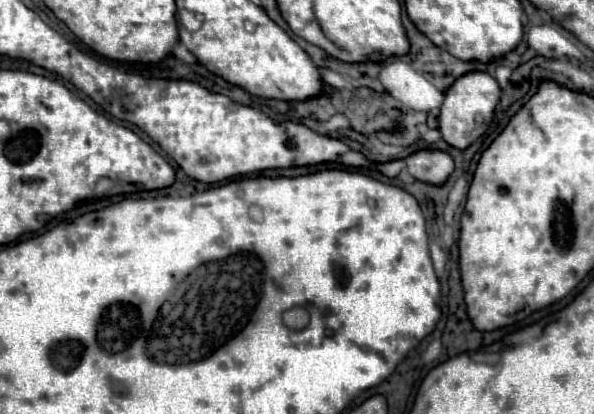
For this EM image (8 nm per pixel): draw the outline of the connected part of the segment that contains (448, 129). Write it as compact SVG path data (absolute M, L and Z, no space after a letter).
M480 71L462 75L462 79L458 79L458 83L454 83L454 87L450 87L444 95L444 103L442 103L440 117L438 117L442 139L450 147L456 147L460 151L470 147L484 133L484 129L492 123L500 97L502 97L502 89L498 87L494 77L480 73Z

